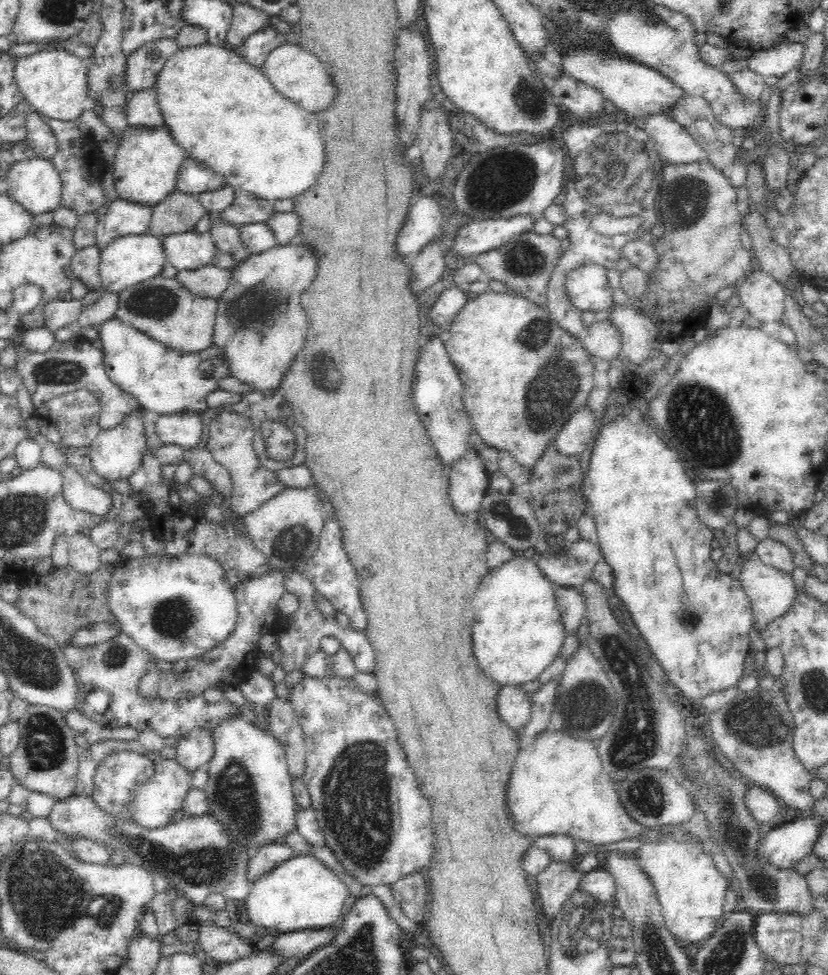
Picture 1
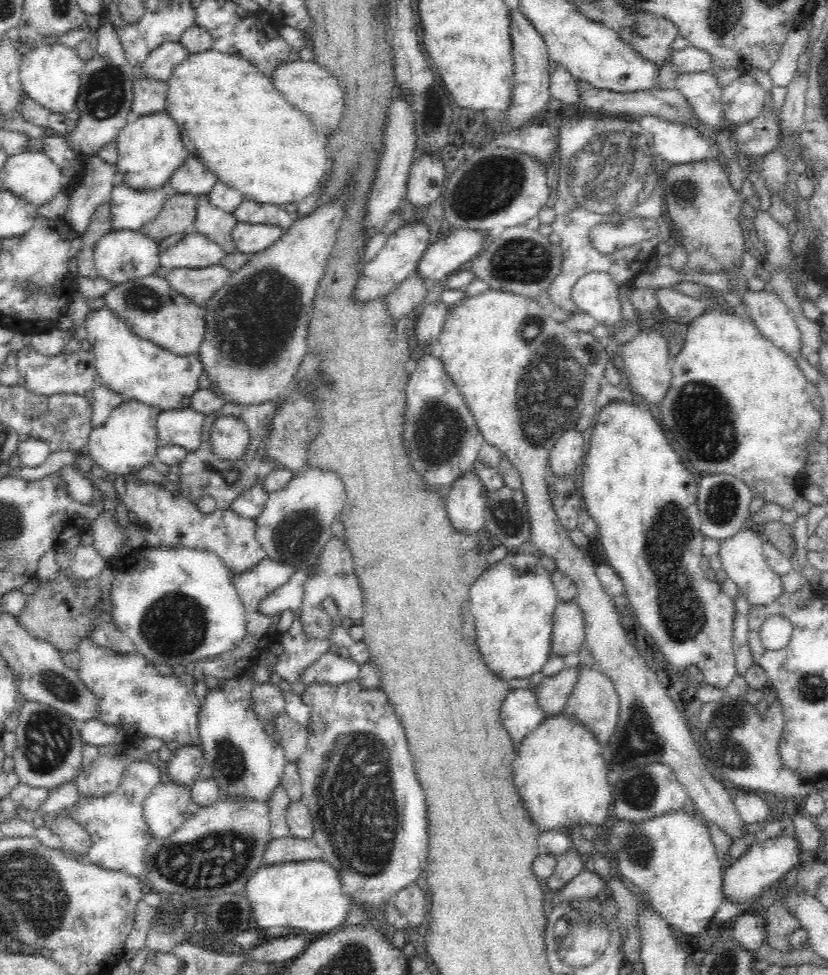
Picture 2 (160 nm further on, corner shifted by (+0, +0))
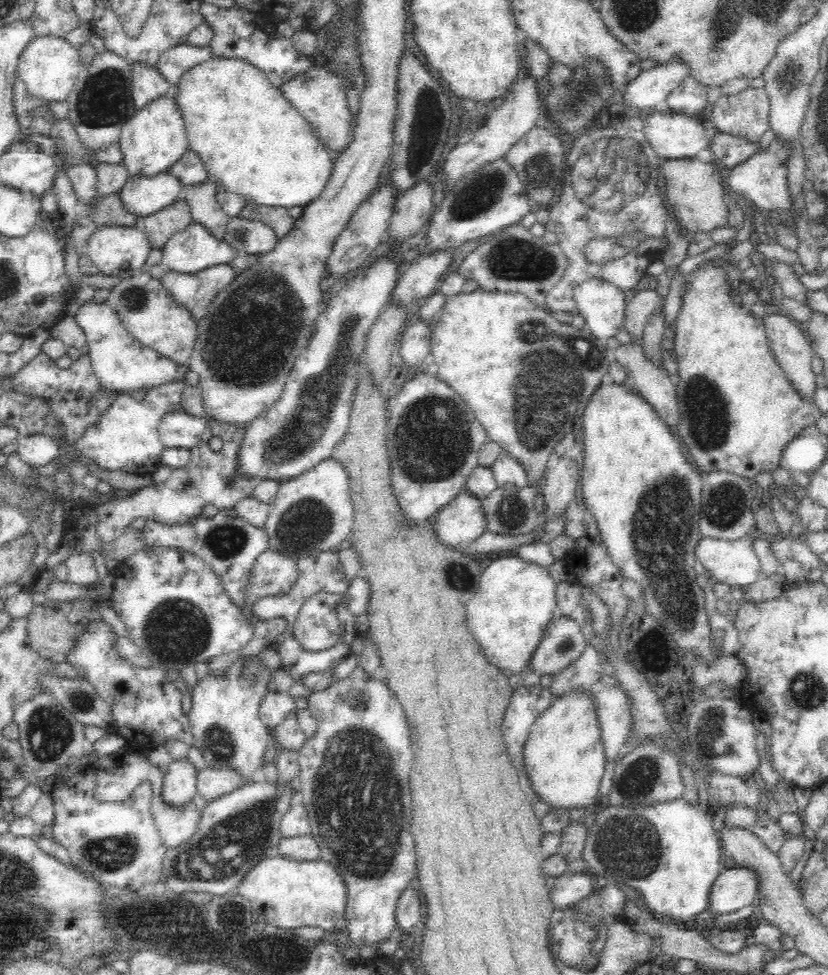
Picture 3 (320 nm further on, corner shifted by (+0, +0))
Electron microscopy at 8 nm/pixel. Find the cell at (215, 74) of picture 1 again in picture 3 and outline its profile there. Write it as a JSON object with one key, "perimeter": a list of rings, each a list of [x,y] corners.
{"perimeter":[[[210,57],[186,69],[172,91],[189,149],[200,157],[210,178],[216,178],[230,192],[255,204],[288,210],[307,205],[324,190],[333,171],[332,154],[313,134],[309,122],[258,67],[241,58]]]}

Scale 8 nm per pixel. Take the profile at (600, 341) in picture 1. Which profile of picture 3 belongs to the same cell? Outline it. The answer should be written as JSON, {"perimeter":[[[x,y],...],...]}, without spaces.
{"perimeter":[[[640,290],[627,300],[623,328],[634,341],[640,341],[644,334],[647,318],[652,311],[662,308],[662,296],[657,290]]]}

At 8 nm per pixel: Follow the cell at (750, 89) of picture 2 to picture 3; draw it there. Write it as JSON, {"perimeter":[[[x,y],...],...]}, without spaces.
{"perimeter":[[[746,87],[737,94],[721,95],[712,106],[712,122],[719,132],[760,140],[769,128],[770,97],[764,88]]]}

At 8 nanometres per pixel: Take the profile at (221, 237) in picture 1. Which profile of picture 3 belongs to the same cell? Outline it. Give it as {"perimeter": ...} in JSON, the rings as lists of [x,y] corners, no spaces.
{"perimeter":[[[209,179],[206,184],[184,188],[183,197],[191,207],[193,223],[202,225],[214,238],[225,239],[227,225],[230,223],[231,217],[223,212],[216,200],[213,182]]]}

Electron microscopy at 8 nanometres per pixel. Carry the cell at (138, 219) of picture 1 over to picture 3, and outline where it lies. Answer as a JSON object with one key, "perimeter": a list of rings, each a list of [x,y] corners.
{"perimeter":[[[169,172],[128,178],[117,192],[120,203],[136,219],[147,218],[166,208],[183,195],[183,187]]]}

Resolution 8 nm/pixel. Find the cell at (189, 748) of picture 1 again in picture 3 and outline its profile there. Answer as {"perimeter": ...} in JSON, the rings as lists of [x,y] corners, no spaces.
{"perimeter":[[[187,756],[173,760],[163,778],[162,797],[166,803],[181,805],[192,801],[197,792],[198,774],[196,766]]]}

